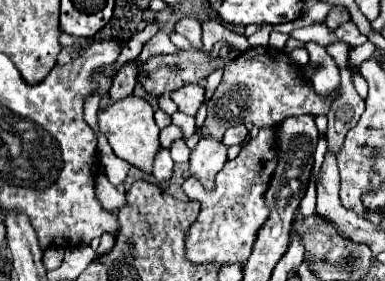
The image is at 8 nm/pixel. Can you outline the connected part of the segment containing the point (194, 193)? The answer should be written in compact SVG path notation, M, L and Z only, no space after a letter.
M278 125L264 127L252 137L240 155L232 161L226 161L224 169L214 179L214 189L204 189L202 183L190 175L182 183L182 191L188 199L196 199L200 203L200 217L190 227L190 241L186 241L188 259L194 263L208 263L214 261L218 265L232 265L232 263L246 263L252 245L256 241L258 229L270 215L266 207L264 193L270 185L270 177L278 165L278 143L276 143Z

